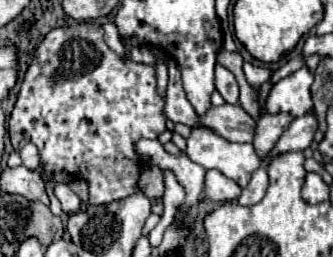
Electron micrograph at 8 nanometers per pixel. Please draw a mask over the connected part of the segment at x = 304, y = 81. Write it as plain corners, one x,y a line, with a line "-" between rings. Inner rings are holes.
301,68
287,78
279,80
267,98
267,112
269,114
279,114
287,112
291,116
303,116
307,110
313,108
311,100
311,88
313,84
313,74
307,68

